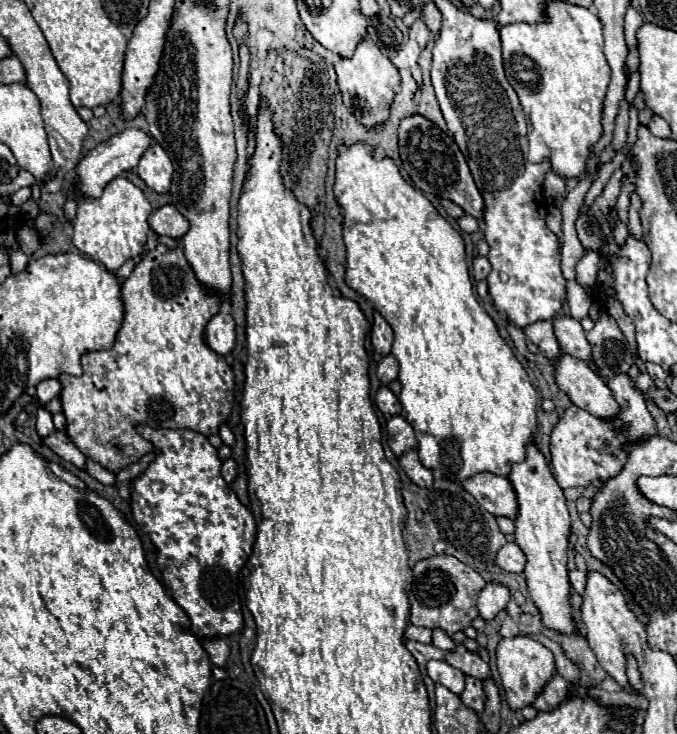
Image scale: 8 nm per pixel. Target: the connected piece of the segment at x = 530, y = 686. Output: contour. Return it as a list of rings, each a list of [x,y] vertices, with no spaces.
[[[514,636],[514,638],[502,638],[496,648],[496,666],[500,672],[502,688],[506,702],[510,710],[522,710],[524,706],[530,706],[536,696],[542,692],[544,684],[554,676],[554,656],[548,648],[544,648],[540,642],[532,640],[530,636]]]

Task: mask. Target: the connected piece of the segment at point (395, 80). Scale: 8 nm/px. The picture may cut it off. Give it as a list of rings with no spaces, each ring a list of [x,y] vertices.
[[[364,40],[356,48],[352,58],[340,60],[334,68],[338,74],[338,86],[342,92],[344,106],[358,118],[362,126],[366,126],[368,130],[380,130],[380,126],[390,116],[390,104],[396,96],[396,90],[400,88],[400,74],[394,64],[380,50],[376,50],[370,40]]]

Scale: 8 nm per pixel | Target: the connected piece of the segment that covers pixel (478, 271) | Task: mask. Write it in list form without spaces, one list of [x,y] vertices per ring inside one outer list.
[[[484,256],[474,258],[472,268],[474,268],[474,280],[476,280],[476,282],[484,280],[484,278],[490,274],[490,262],[488,262],[488,258],[484,258]]]

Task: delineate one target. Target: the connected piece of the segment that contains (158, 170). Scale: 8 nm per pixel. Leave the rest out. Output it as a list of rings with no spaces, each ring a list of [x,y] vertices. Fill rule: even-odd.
[[[158,144],[150,146],[138,164],[138,176],[146,182],[146,186],[158,194],[168,192],[170,190],[170,182],[172,182],[172,162],[166,154],[166,150]]]

